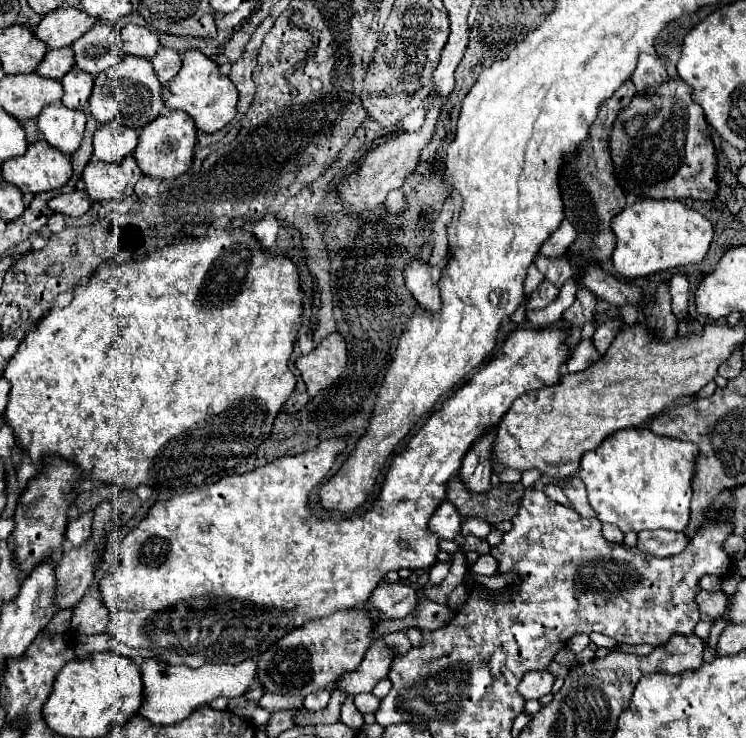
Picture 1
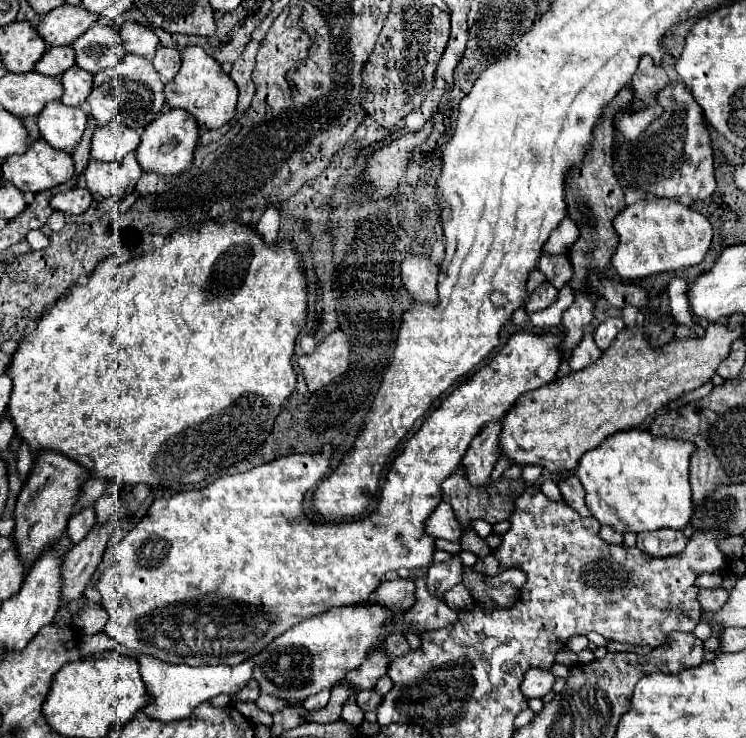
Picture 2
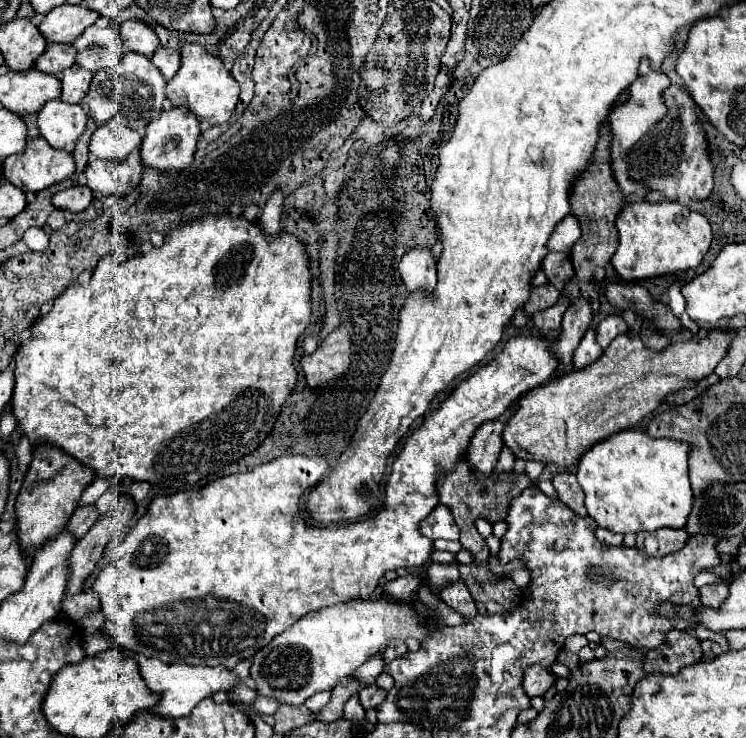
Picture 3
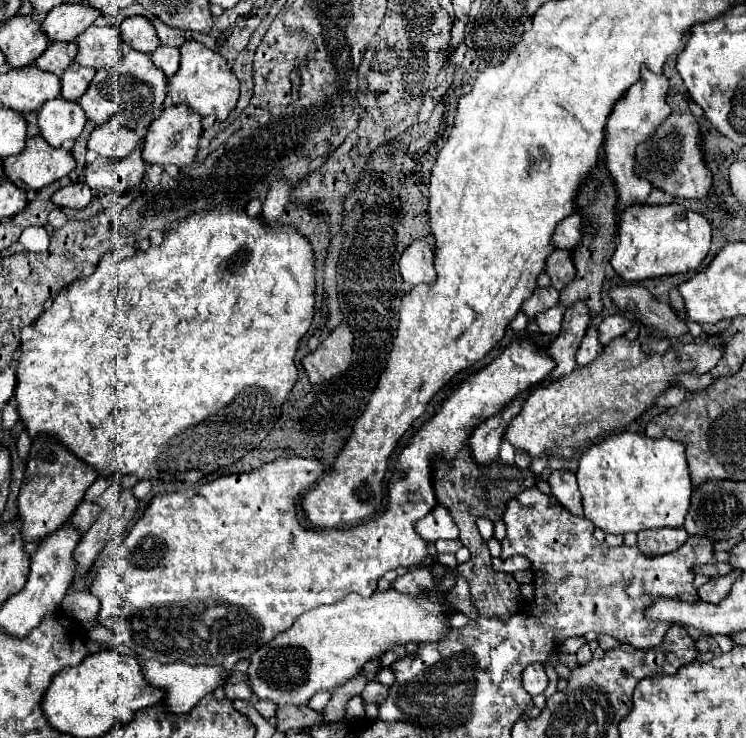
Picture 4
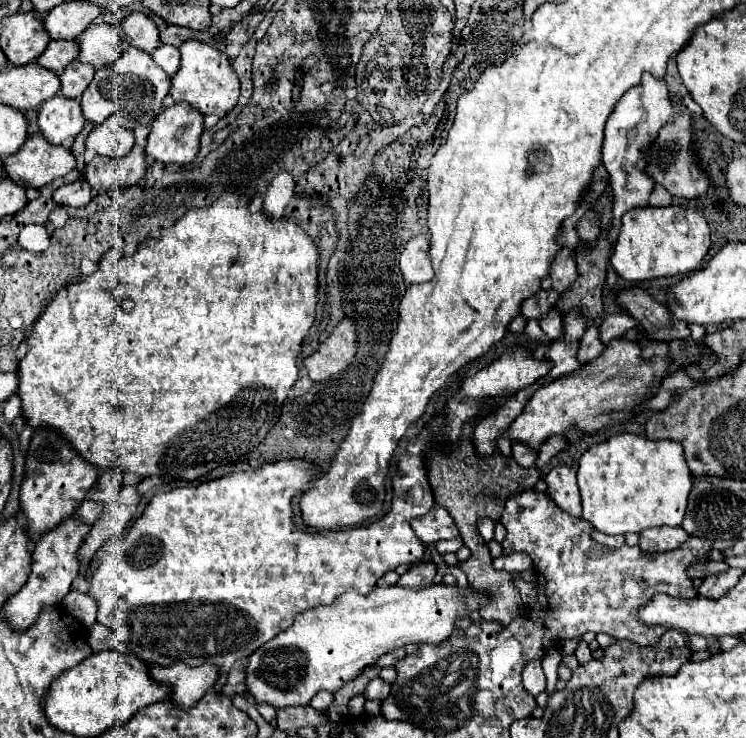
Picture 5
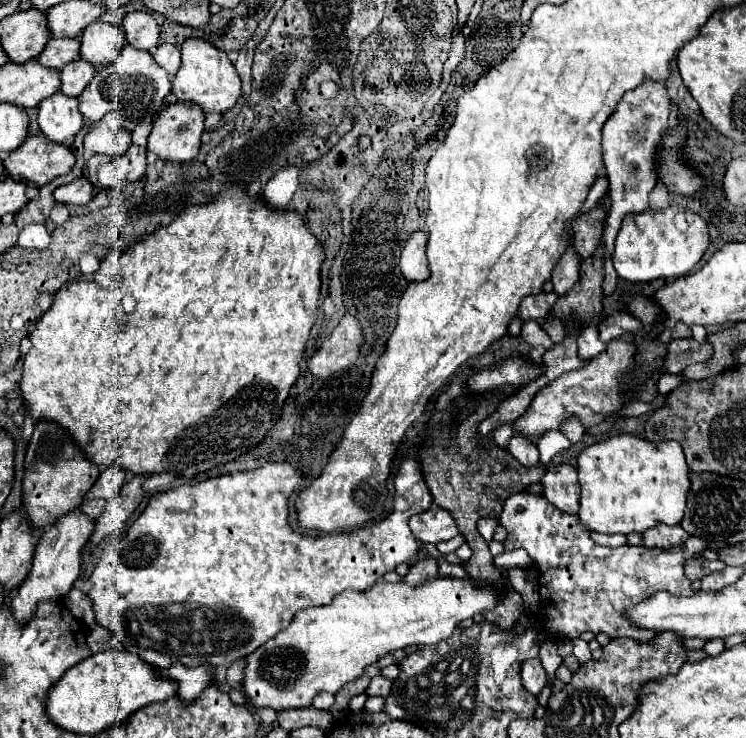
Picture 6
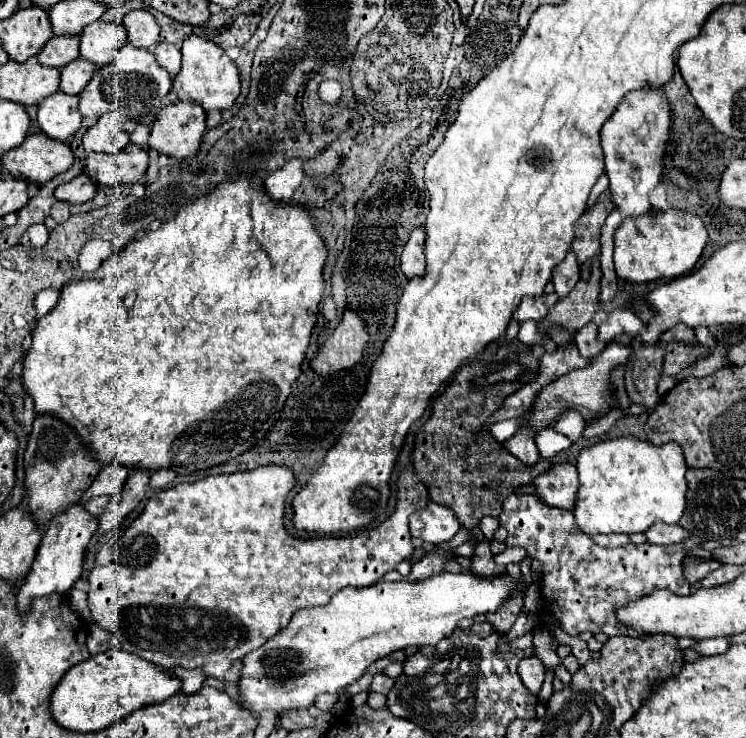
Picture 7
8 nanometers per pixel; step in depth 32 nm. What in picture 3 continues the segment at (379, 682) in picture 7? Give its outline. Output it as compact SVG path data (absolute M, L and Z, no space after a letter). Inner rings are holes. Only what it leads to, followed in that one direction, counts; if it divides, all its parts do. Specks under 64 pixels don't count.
M368 686L368 688L362 688L360 694L358 694L358 700L362 704L364 710L368 708L378 708L378 704L386 698L386 692L376 688L376 686Z

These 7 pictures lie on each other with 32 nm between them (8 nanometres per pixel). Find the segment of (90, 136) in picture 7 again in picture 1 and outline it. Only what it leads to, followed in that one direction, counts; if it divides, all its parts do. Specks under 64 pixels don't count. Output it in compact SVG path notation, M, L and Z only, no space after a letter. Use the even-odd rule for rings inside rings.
M104 124L94 134L94 156L102 162L122 162L134 152L138 144L138 132L124 124L112 128Z

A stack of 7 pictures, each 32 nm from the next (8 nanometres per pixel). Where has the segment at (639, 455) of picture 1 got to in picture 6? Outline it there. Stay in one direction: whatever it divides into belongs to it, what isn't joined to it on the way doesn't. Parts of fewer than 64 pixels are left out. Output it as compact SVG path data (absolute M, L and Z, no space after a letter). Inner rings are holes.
M620 434L592 444L578 456L578 520L588 530L602 534L644 532L656 524L674 526L686 510L688 472L678 442L648 442L632 434Z

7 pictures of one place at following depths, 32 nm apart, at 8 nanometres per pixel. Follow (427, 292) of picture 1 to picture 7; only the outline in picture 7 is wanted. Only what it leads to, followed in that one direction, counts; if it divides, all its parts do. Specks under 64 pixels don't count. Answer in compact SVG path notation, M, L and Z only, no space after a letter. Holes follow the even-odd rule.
M416 228L410 234L410 240L404 246L402 258L400 258L400 268L406 274L406 278L418 278L424 276L426 270L426 258L424 258L424 242L426 234L422 228Z

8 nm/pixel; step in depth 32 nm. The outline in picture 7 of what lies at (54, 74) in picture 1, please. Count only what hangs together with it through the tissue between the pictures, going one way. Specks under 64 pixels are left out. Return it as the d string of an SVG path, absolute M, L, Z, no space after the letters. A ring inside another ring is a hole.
M54 36L46 42L46 46L42 48L42 52L38 54L40 64L44 66L52 66L52 68L62 68L64 64L72 62L78 54L78 42L80 38L60 38Z

